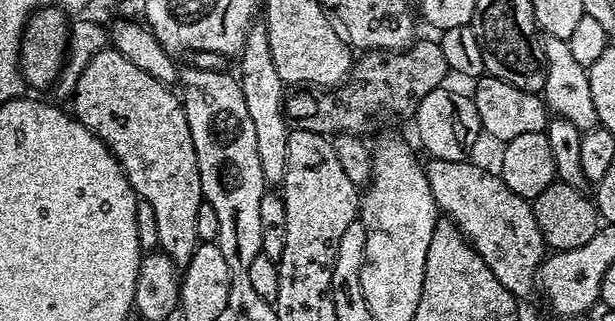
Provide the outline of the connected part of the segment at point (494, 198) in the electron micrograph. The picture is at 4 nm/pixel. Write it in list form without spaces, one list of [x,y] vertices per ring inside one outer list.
[[[430,159],[425,164],[428,185],[439,212],[458,226],[458,232],[484,257],[484,265],[492,269],[496,281],[504,285],[514,298],[525,301],[536,291],[538,268],[548,254],[539,225],[536,225],[531,200],[520,197],[504,185],[494,172],[477,167],[474,161],[453,163]]]

